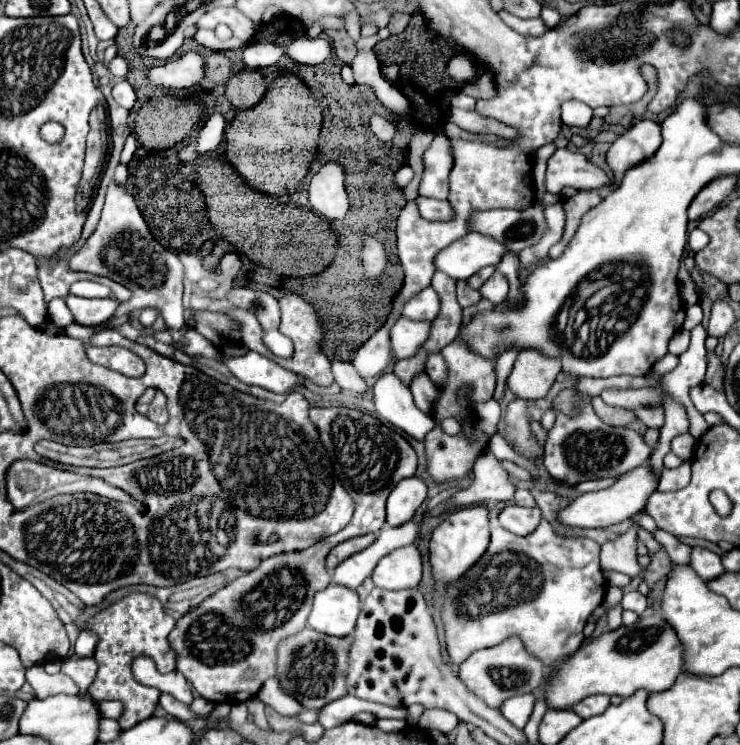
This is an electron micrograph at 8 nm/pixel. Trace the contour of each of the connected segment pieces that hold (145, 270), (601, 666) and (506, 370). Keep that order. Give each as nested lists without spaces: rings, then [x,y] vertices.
[[[109,185],[101,221],[89,241],[71,257],[73,271],[109,277],[135,293],[135,309],[157,307],[169,329],[183,327],[183,265],[175,253],[161,247],[143,221],[133,197],[119,185]]]
[[[659,615],[641,617],[631,627],[601,633],[565,659],[549,679],[545,703],[549,709],[573,709],[573,705],[597,693],[631,697],[639,689],[645,689],[647,693],[665,691],[683,671],[681,653],[675,631]]]
[[[509,349],[509,351],[505,351],[505,353],[497,359],[497,363],[495,363],[495,375],[497,375],[497,387],[495,387],[495,395],[493,395],[495,401],[501,401],[503,395],[505,395],[505,381],[507,381],[507,377],[509,377],[511,369],[513,369],[515,357],[517,357],[515,349]]]

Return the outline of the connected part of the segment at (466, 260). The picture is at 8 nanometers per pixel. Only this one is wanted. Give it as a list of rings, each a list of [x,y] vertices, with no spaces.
[[[467,233],[439,251],[435,257],[435,269],[455,281],[469,279],[475,271],[487,265],[497,265],[505,251],[507,249],[497,241],[491,241],[491,237]]]

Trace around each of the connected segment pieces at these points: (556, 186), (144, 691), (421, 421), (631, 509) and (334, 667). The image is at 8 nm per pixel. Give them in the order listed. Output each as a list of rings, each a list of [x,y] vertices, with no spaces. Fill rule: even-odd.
[[[561,147],[547,161],[545,187],[549,193],[559,193],[563,187],[573,187],[577,191],[599,189],[609,183],[613,183],[613,179],[581,151]]]
[[[137,591],[121,597],[85,623],[85,629],[99,637],[99,643],[95,647],[95,661],[99,663],[99,671],[87,691],[93,695],[93,699],[115,699],[123,703],[123,713],[117,719],[121,729],[131,729],[135,723],[153,717],[161,691],[137,683],[131,675],[131,661],[135,655],[149,655],[151,659],[155,659],[159,673],[175,671],[177,653],[173,653],[167,639],[175,623],[177,621],[163,611],[163,605],[157,597]]]
[[[383,373],[373,385],[373,393],[379,421],[389,421],[419,441],[433,429],[433,417],[417,409],[409,387],[395,373]]]
[[[639,467],[633,469],[631,473],[625,473],[619,477],[619,481],[615,481],[615,485],[611,485],[605,491],[595,491],[595,493],[585,493],[579,495],[577,499],[573,499],[565,509],[561,509],[557,513],[557,521],[561,525],[567,527],[579,527],[579,529],[589,529],[589,527],[609,527],[615,523],[621,523],[623,519],[631,519],[633,515],[637,515],[645,503],[647,497],[657,489],[657,475],[647,467]]]
[[[305,627],[295,637],[289,637],[279,645],[279,661],[277,661],[277,679],[287,693],[293,693],[297,701],[305,709],[321,709],[327,703],[341,699],[347,695],[345,679],[349,671],[349,649],[353,643],[353,635],[347,637],[329,637],[323,633]]]

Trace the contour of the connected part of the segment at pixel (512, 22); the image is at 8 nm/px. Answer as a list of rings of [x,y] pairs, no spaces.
[[[499,11],[499,15],[501,15],[501,19],[503,19],[511,29],[515,29],[515,31],[521,33],[521,35],[539,37],[539,35],[543,35],[545,31],[549,31],[549,27],[543,23],[541,17],[535,17],[535,19],[519,19],[519,17],[515,17],[515,15],[507,13],[507,11]]]

